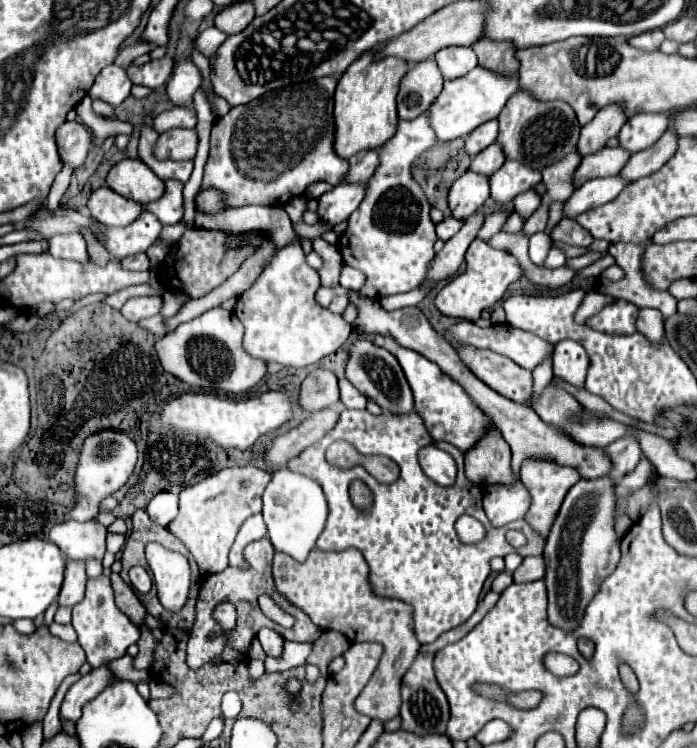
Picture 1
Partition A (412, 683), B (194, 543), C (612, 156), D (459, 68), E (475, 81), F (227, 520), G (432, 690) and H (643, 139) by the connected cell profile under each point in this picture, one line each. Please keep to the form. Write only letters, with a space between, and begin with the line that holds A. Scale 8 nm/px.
A G
B F
C
D
E
H

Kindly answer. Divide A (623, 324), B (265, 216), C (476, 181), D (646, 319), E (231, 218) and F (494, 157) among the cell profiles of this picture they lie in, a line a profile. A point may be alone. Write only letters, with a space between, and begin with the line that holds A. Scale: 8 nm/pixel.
A
B E
C
D
F

